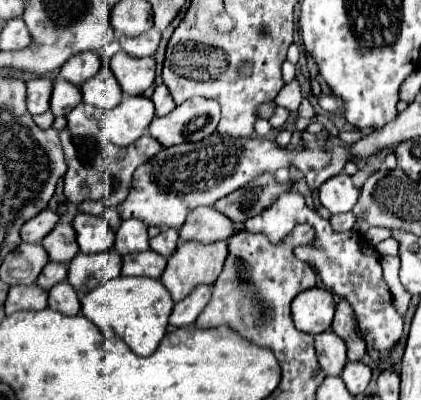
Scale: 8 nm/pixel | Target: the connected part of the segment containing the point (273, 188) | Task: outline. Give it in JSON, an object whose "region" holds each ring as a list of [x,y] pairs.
{"region":[[[262,174],[248,186],[220,198],[214,208],[232,222],[246,222],[248,218],[266,210],[286,190],[290,190],[290,184],[278,184],[272,174]]]}

